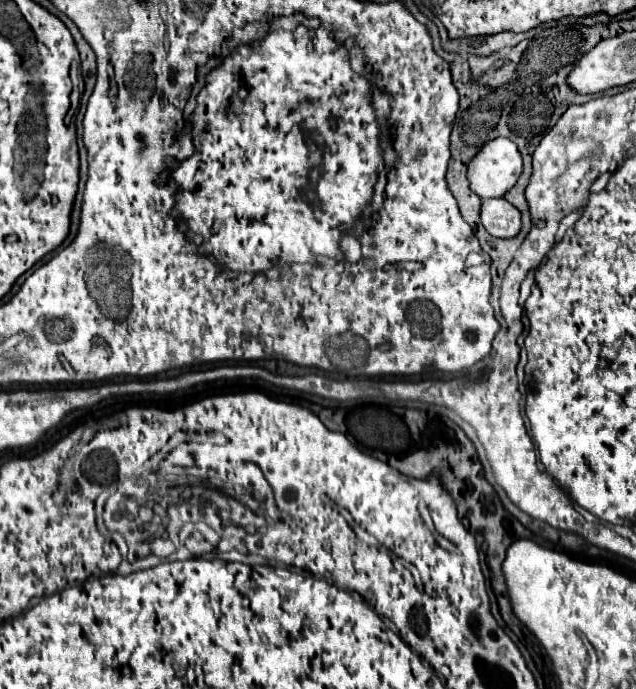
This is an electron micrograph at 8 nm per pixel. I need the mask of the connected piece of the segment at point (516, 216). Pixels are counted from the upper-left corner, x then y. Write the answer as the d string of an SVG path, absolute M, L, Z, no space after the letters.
M504 198L484 200L480 220L484 228L496 238L514 238L522 228L520 210Z

